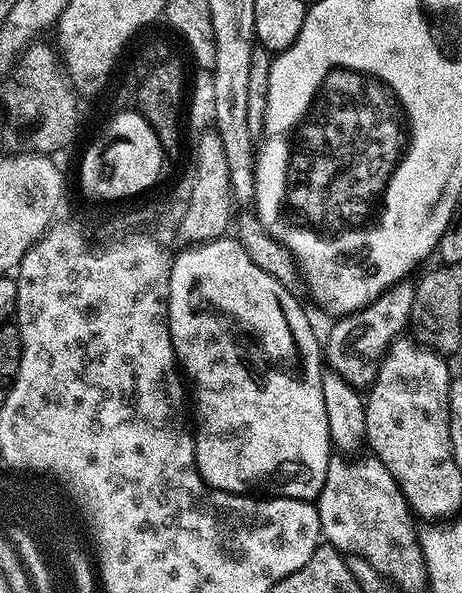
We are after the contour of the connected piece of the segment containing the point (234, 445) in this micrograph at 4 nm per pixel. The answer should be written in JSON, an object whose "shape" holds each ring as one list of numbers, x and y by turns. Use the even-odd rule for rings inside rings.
{"shape":[[235,237,214,239,208,243,188,246,180,255,174,256,171,280,167,286,167,324,175,350,175,362,181,368,190,390,193,392,193,434,195,436,195,464,199,476,213,491,236,493,262,493,267,497,281,499,318,500,321,485,325,485,325,473,333,454,329,433,329,417,325,417,325,401,321,398,321,377,325,359,321,354,321,339,311,328,311,319,303,312,300,300,281,285,265,269,261,269,249,257,249,253]]}

